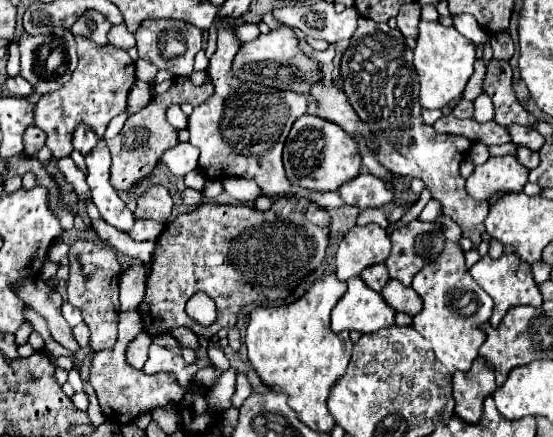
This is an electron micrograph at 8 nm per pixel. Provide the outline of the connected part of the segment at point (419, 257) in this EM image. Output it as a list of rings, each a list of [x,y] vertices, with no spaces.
[[[412,220],[406,226],[396,228],[390,234],[392,254],[386,260],[390,278],[400,280],[404,286],[410,286],[414,274],[424,266],[436,260],[444,248],[444,234],[434,222]]]

